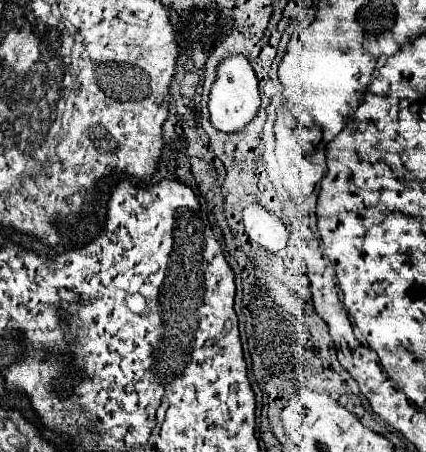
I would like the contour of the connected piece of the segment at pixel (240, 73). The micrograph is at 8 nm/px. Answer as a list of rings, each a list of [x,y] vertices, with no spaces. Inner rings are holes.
[[[231,56],[225,58],[219,64],[217,80],[211,86],[209,96],[209,112],[211,112],[211,124],[225,132],[225,134],[237,134],[241,132],[259,112],[261,108],[261,96],[259,96],[259,80],[245,56]]]

